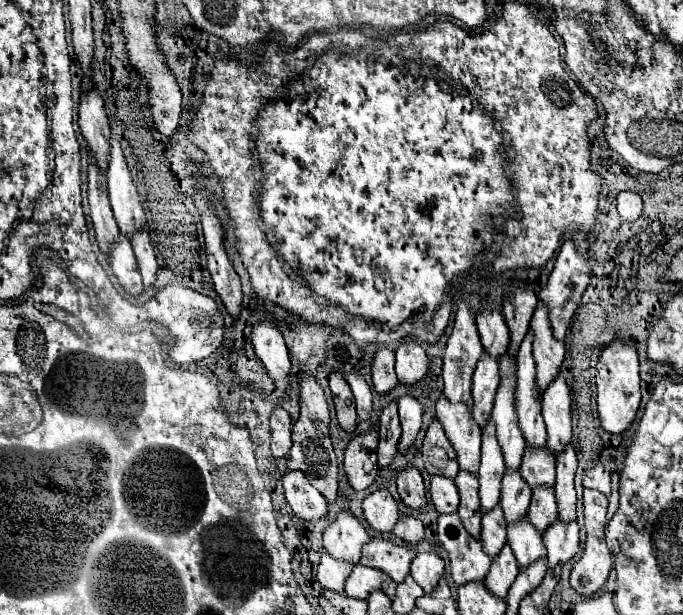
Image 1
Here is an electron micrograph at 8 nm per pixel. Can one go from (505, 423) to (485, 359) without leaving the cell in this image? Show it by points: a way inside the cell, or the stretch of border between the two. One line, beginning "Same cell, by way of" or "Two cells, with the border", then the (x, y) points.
Two cells, with the border (491, 417), (495, 397), (497, 394), (497, 389), (500, 385), (498, 359)

